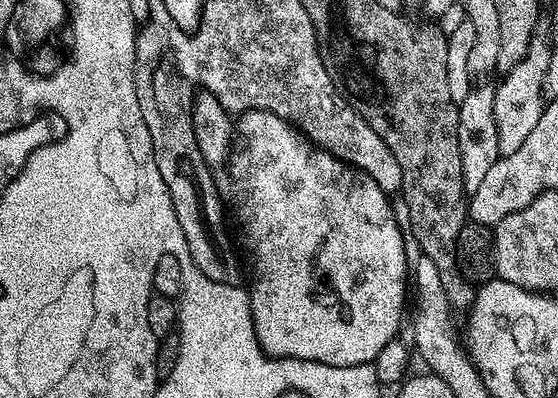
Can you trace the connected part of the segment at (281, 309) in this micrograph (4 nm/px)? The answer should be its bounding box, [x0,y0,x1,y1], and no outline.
[212,115,410,367]

